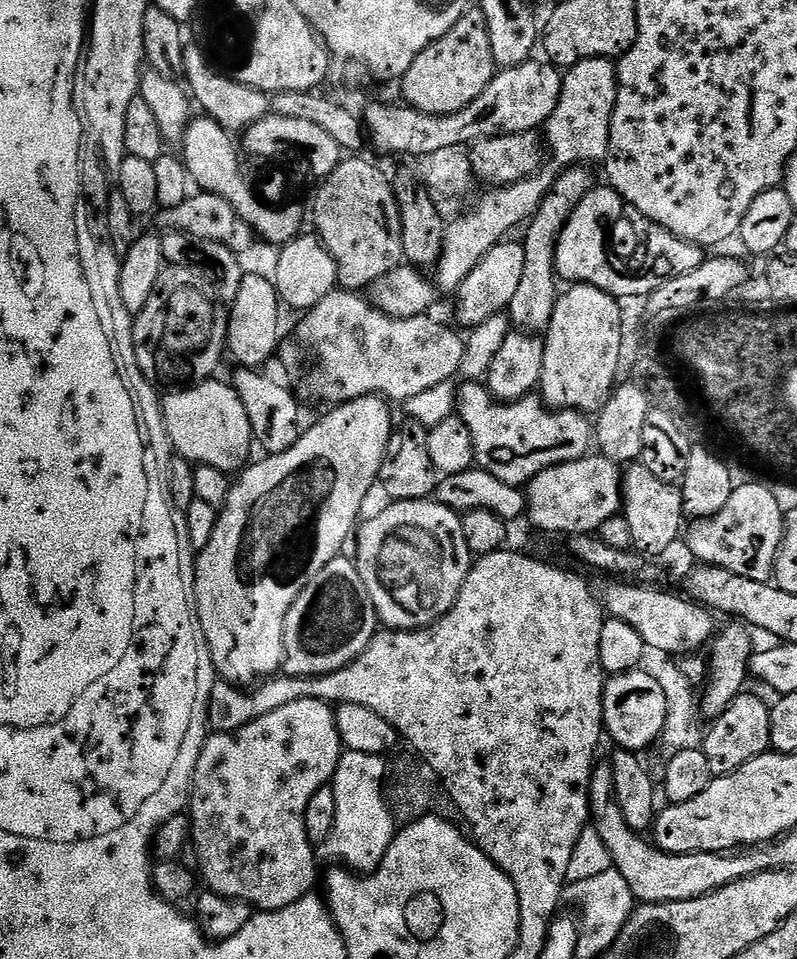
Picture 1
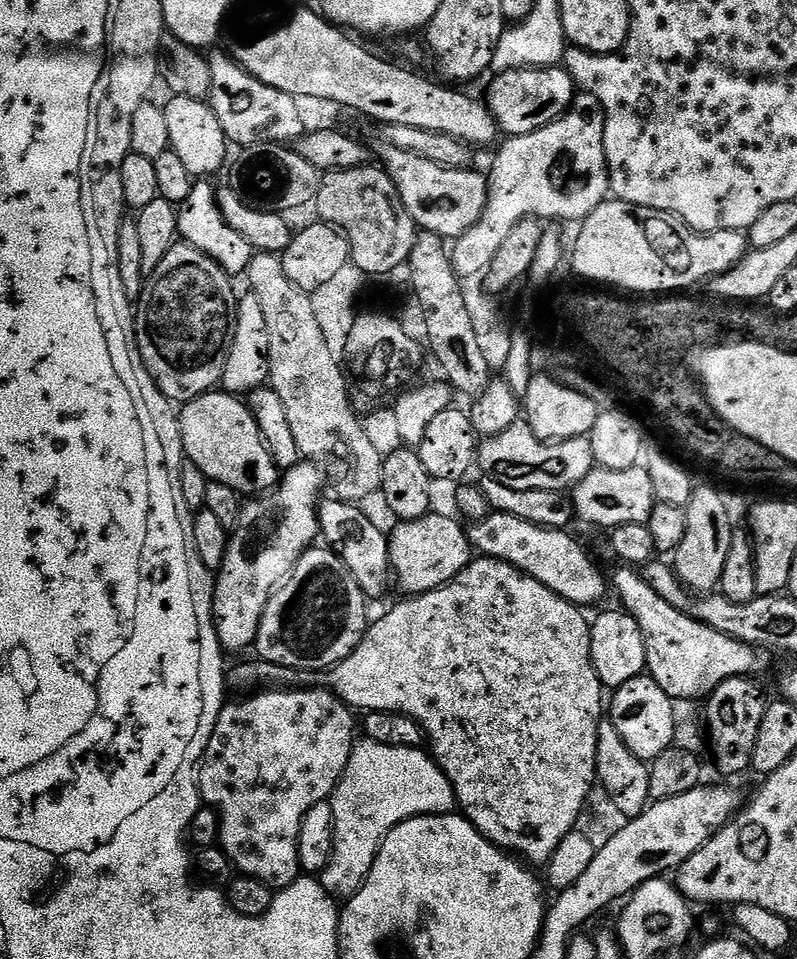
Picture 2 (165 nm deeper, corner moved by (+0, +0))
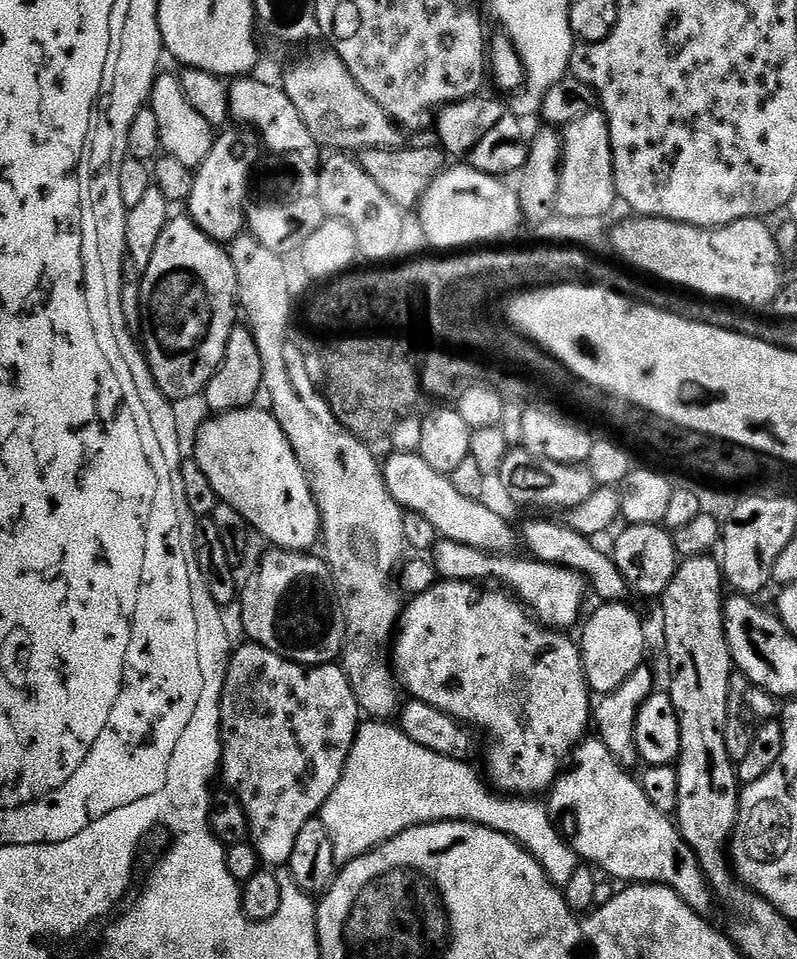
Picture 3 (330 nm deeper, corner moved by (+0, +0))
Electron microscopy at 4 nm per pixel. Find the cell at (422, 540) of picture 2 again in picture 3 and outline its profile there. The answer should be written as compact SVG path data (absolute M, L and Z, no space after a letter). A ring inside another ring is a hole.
M437 539L436 547L430 553L430 560L435 565L437 573L446 580L470 580L473 582L496 582L501 580L504 584L516 584L514 595L521 601L525 608L532 613L535 619L539 620L546 628L553 630L572 630L581 623L582 615L580 611L584 608L584 588L586 592L586 581L574 570L569 568L559 568L557 564L543 564L540 560L523 558L519 560L516 554L493 554L474 550L474 546L462 546L462 542L453 540Z

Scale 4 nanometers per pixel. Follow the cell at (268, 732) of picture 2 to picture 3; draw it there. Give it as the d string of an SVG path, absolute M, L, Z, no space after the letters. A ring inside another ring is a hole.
M244 642L244 645L239 648L240 646L231 653L220 700L220 772L222 780L224 776L223 787L235 794L238 802L242 802L242 810L246 810L246 818L250 822L248 831L250 843L255 846L261 861L268 866L276 866L272 864L284 866L287 865L290 854L294 854L294 842L298 838L302 826L306 826L306 822L319 817L326 798L330 798L334 786L338 786L338 782L342 778L342 770L346 766L346 758L350 754L350 746L356 737L356 730L362 723L362 713L359 706L356 705L356 695L353 694L352 688L348 684L343 668L335 663L315 666L295 664L266 650L262 645L251 642Z

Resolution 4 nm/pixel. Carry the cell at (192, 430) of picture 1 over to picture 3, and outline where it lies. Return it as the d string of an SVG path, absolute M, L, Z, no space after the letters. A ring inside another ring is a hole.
M260 406L251 408L239 408L233 412L222 412L213 415L212 420L208 420L200 428L200 433L196 436L196 453L194 459L198 466L202 466L202 474L206 474L206 478L210 478L210 486L214 486L214 494L217 501L222 504L234 506L234 510L238 510L238 514L242 514L242 518L246 518L249 529L253 533L261 532L266 539L269 540L269 545L275 546L277 549L285 552L308 552L309 550L321 543L322 540L322 521L320 519L320 511L316 505L316 499L312 493L312 487L308 484L308 476L302 470L302 466L298 462L298 458L294 454L294 450L290 446L290 442L286 438L286 434L282 430L282 426L278 426L278 422L272 416L271 411L260 409Z

